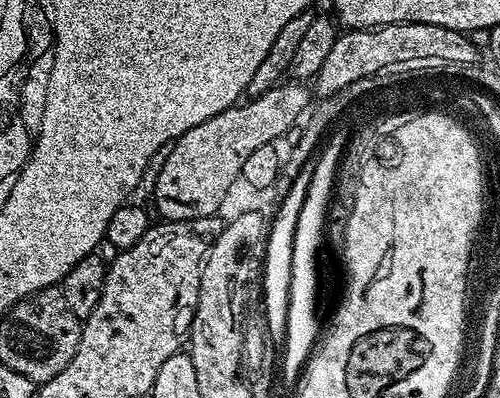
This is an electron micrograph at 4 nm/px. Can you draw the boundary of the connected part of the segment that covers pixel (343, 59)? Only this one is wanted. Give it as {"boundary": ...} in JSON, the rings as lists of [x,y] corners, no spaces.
{"boundary":[[[425,23],[381,25],[378,29],[353,29],[340,34],[335,42],[330,42],[325,63],[321,63],[319,72],[313,78],[314,92],[319,92],[319,97],[323,99],[337,95],[359,79],[378,78],[378,73],[419,75],[424,69],[446,70],[447,57],[453,59],[453,67],[474,66],[481,57],[481,51],[466,32]]]}

